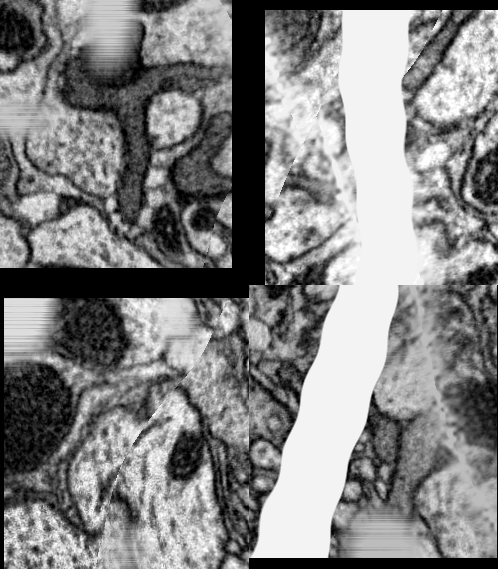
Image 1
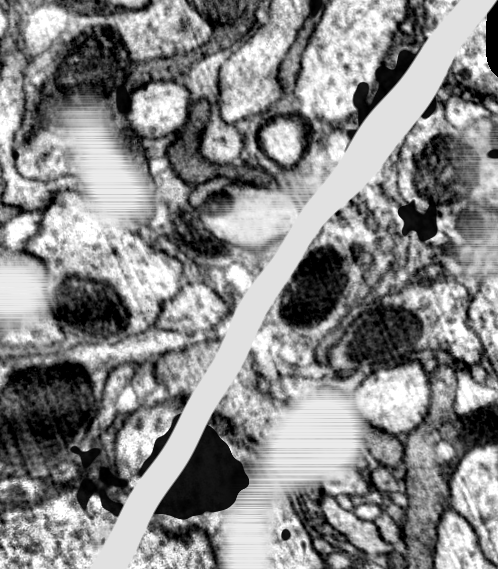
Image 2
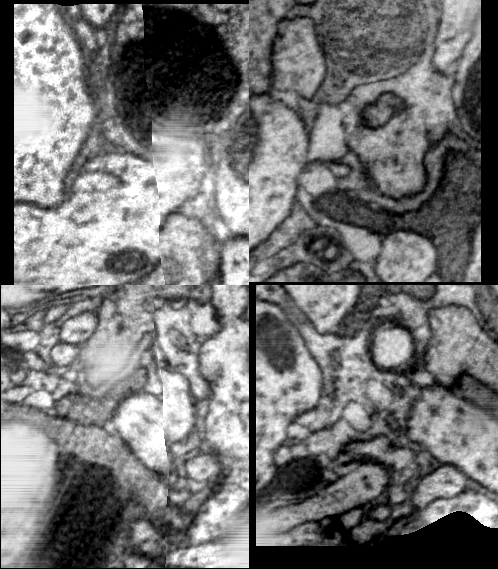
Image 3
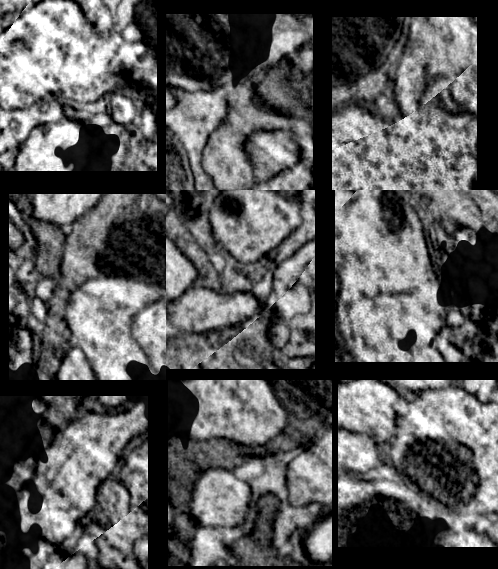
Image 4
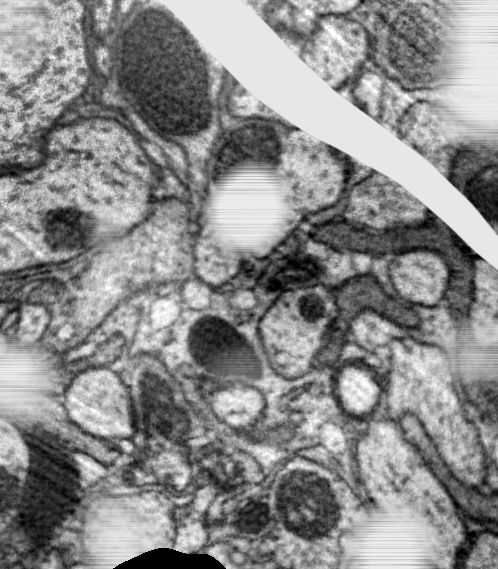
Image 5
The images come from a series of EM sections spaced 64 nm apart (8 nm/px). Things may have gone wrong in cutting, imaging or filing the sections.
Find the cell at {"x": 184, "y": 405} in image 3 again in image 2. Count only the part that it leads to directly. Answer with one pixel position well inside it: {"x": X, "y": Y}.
{"x": 393, "y": 399}

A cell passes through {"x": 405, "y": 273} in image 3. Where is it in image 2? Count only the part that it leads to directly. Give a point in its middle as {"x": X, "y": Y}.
{"x": 156, "y": 110}

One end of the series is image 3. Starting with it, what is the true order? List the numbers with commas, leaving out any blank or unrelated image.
3, 4, 1, 5, 2

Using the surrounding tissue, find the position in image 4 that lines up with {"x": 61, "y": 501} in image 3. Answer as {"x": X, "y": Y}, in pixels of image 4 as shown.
{"x": 146, "y": 270}

